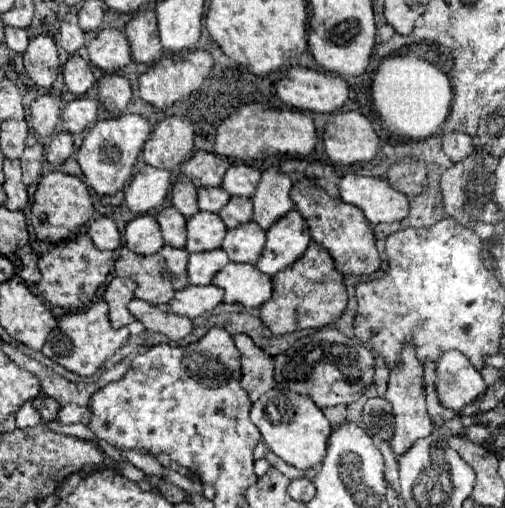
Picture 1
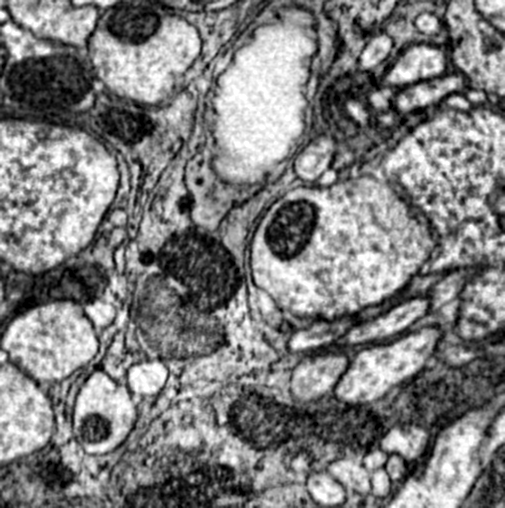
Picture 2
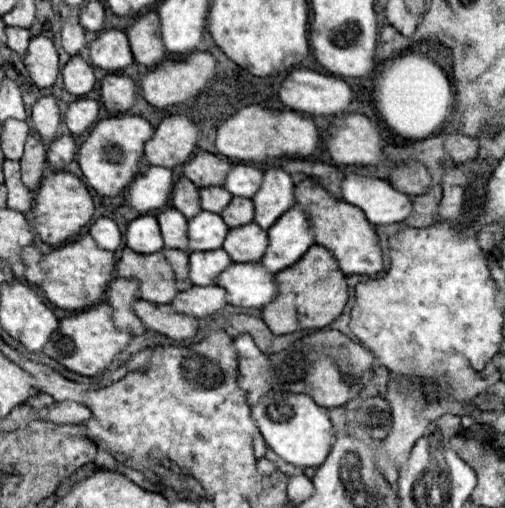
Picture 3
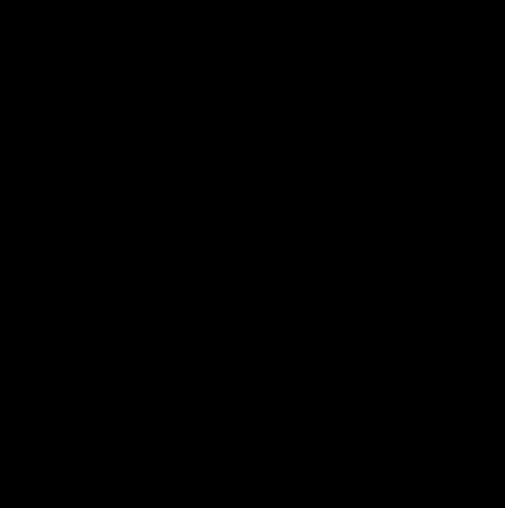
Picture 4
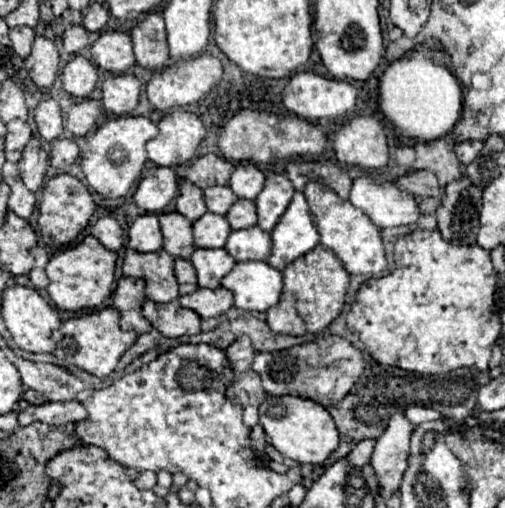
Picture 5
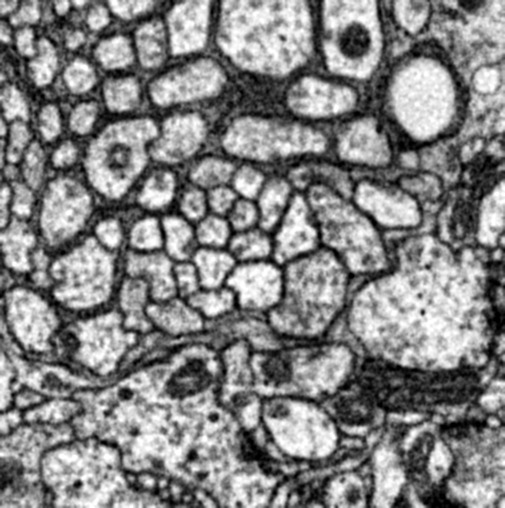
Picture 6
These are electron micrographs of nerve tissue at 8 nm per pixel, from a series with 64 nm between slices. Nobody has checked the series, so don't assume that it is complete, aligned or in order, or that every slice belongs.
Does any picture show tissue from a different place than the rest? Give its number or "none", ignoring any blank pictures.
2

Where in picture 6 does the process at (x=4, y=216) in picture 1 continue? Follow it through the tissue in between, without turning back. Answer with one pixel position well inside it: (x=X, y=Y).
(x=18, y=240)

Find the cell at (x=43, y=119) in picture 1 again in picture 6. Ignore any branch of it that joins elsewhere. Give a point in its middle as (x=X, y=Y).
(x=50, y=117)

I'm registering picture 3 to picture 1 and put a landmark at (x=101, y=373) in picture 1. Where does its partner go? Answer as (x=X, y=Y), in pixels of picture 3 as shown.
(x=101, y=373)

